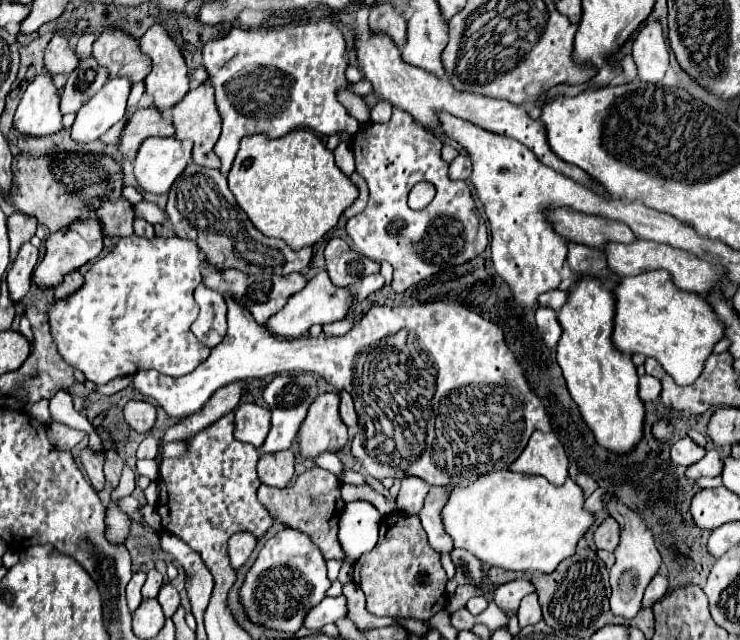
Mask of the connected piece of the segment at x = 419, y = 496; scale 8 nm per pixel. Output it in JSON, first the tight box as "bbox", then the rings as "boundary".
{"bbox":[396,478,430,516],"boundary":[[[404,478],[398,498],[396,498],[396,510],[404,512],[406,516],[418,516],[424,508],[424,498],[430,490],[430,484],[420,478]]]}

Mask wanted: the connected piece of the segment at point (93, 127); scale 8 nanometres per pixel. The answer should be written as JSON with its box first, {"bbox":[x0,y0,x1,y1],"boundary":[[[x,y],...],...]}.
{"bbox":[70,78,130,144],"boundary":[[[128,78],[108,80],[102,90],[76,112],[76,120],[70,128],[72,140],[76,144],[90,144],[120,122],[126,112],[130,86]]]}

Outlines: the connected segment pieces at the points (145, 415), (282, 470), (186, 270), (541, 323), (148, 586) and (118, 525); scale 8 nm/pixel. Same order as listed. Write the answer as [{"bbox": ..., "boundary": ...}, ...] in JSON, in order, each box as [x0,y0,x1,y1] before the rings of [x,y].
[{"bbox":[124,400,156,432],"boundary":[[[130,400],[124,406],[124,420],[136,432],[148,432],[156,422],[156,408],[150,402]]]},{"bbox":[258,450,294,488],"boundary":[[[290,450],[260,456],[258,478],[262,484],[274,488],[286,488],[292,476],[294,476],[294,454]]]},{"bbox":[48,234,208,384],"boundary":[[[136,234],[120,238],[110,254],[96,258],[84,274],[84,284],[70,296],[52,300],[48,304],[50,334],[58,346],[60,356],[70,366],[84,372],[86,380],[106,384],[120,376],[132,376],[140,370],[156,368],[168,376],[182,376],[192,372],[204,358],[208,348],[200,346],[190,326],[198,318],[198,306],[192,298],[194,288],[202,280],[202,260],[196,242],[182,238],[140,238]]]},{"bbox":[536,308,562,348],"boundary":[[[538,308],[536,310],[536,324],[538,324],[538,332],[542,334],[546,346],[556,348],[556,344],[562,336],[562,326],[558,322],[556,312],[548,310],[548,308]]]},{"bbox":[142,568,162,598],"boundary":[[[156,568],[148,570],[146,572],[146,582],[142,586],[142,598],[156,598],[160,586],[162,586],[162,574]]]},{"bbox":[106,502,130,542],"boundary":[[[116,502],[108,504],[106,522],[108,522],[108,536],[112,538],[112,542],[124,542],[130,528],[130,520],[122,510],[118,510]]]}]

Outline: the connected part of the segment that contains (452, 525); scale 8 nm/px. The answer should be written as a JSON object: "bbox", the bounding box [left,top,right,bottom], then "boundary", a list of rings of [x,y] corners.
{"bbox":[442,470,594,572],"boundary":[[[500,470],[468,486],[456,486],[442,508],[442,524],[454,548],[472,552],[486,566],[552,572],[558,562],[574,554],[576,542],[592,526],[594,518],[582,508],[582,502],[582,490],[570,478],[564,486],[554,486],[536,474]]]}

